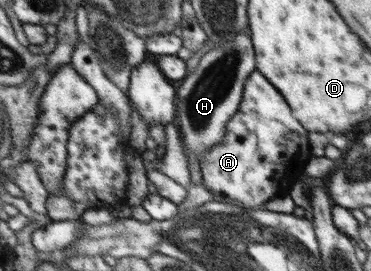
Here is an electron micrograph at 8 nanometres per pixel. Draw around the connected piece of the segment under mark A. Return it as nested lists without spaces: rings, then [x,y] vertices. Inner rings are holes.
[[[254,70],[243,87],[238,111],[226,122],[222,141],[210,146],[200,162],[203,186],[216,202],[234,201],[255,209],[289,193],[311,158],[308,130],[296,119],[282,95]]]

